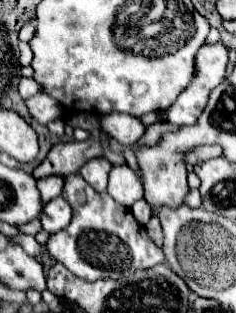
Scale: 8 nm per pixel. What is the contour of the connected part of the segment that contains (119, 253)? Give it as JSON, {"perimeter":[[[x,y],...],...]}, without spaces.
{"perimeter":[[[68,175],[64,179],[62,197],[72,207],[72,221],[66,229],[50,235],[48,253],[60,261],[70,273],[86,281],[122,279],[138,269],[148,269],[164,261],[164,253],[148,237],[146,227],[136,221],[132,211],[116,203],[108,193],[98,193],[82,177]]]}

